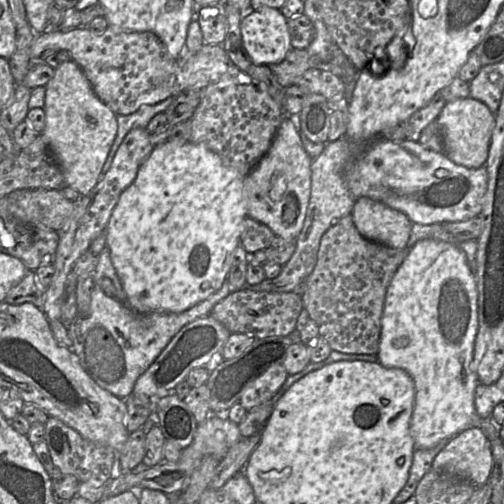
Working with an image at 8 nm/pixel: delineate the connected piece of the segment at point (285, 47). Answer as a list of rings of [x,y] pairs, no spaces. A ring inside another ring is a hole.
[[[280,9],[249,10],[241,19],[243,45],[254,63],[275,65],[292,49],[288,19]]]

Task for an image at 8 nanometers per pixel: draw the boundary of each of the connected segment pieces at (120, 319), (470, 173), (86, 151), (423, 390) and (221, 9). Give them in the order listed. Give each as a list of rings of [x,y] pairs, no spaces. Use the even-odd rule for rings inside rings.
[[[105,229],[93,240],[89,248],[94,254],[99,254],[103,249],[102,257],[93,272],[94,288],[90,306],[87,311],[78,312],[75,319],[67,326],[67,330],[72,341],[72,351],[78,356],[84,371],[101,388],[125,401],[133,392],[137,379],[150,367],[177,332],[194,320],[209,315],[213,307],[231,291],[226,277],[217,292],[188,310],[180,313],[138,313],[126,304],[126,294],[106,243]],[[103,277],[113,282],[117,290],[117,299],[107,296],[98,285],[98,281]]]
[[[378,139],[365,152],[348,165],[346,185],[355,199],[368,197],[403,212],[412,223],[434,224],[458,222],[478,216],[482,211],[488,186],[486,166],[468,168],[450,160],[445,153],[437,153],[424,147],[419,141],[408,139],[390,141]]]
[[[73,60],[63,62],[55,69],[53,78],[46,85],[43,109],[46,114],[46,125],[42,136],[52,158],[62,171],[66,186],[77,190],[82,195],[88,194],[100,180],[103,165],[116,137],[117,115],[97,97],[86,75]]]
[[[435,239],[416,242],[395,272],[387,288],[383,314],[378,360],[387,368],[405,370],[415,386],[411,435],[416,449],[431,448],[442,440],[470,428],[484,431],[482,419],[475,409],[477,375],[472,369],[474,343],[478,330],[478,290],[465,252],[457,244]]]
[[[224,2],[202,7],[195,18],[199,22],[205,44],[223,44],[227,33],[227,12]]]

